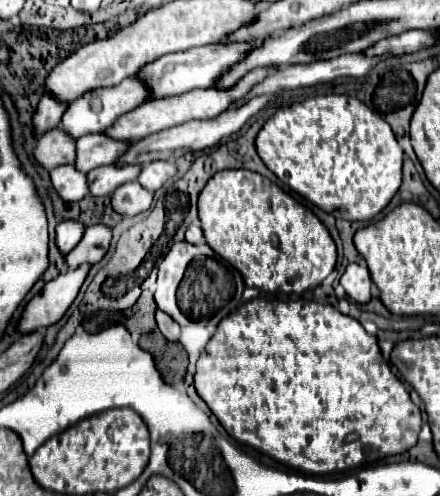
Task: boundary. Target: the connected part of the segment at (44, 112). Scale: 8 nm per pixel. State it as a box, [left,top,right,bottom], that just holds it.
[34,94,66,134]

